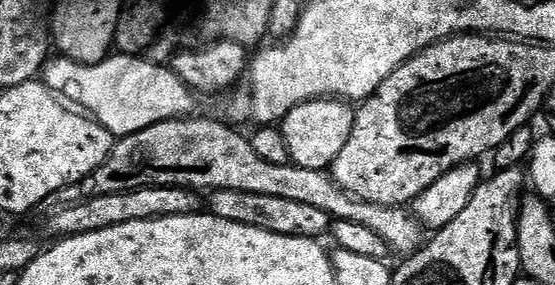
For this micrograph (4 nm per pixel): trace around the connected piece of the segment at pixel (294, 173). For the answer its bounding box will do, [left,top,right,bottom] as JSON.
[48,118,423,254]

